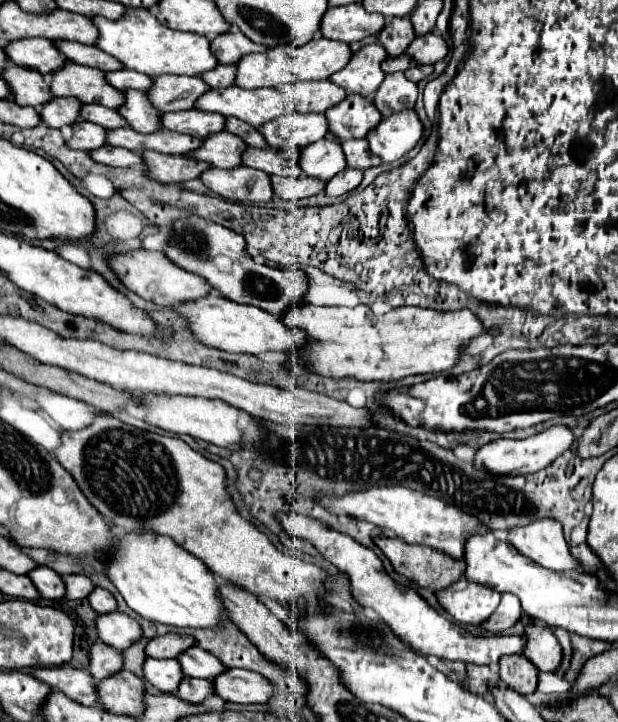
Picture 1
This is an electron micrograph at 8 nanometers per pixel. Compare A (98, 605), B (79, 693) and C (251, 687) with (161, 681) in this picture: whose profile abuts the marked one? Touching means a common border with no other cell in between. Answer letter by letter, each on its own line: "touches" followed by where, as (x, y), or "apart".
A: apart
B: apart
C: apart

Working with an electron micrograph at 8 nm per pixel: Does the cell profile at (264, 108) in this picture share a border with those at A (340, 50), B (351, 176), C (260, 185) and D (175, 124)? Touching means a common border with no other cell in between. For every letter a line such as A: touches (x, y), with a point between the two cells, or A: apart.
A: touches (251, 88)
B: apart
C: apart
D: touches (209, 111)

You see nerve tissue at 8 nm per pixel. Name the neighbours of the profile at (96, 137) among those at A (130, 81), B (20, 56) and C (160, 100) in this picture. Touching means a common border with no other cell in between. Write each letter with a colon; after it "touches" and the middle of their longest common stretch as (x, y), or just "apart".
A: apart
B: apart
C: apart

